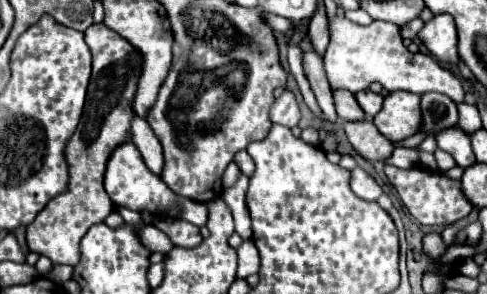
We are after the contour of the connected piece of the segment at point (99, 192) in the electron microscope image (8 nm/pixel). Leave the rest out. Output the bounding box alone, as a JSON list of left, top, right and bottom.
[26,25,142,267]

